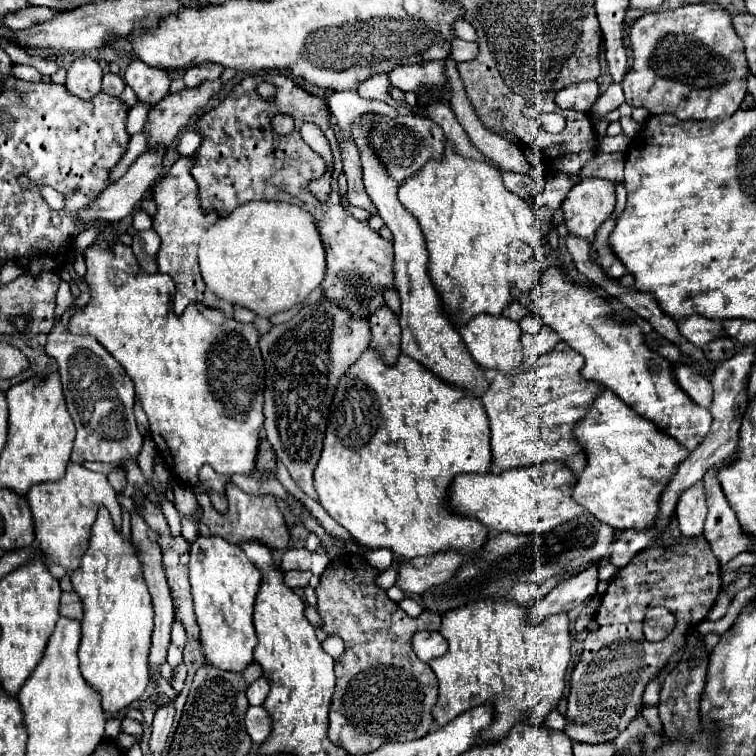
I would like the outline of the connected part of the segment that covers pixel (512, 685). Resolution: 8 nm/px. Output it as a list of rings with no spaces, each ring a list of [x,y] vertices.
[[[504,597],[504,599],[476,599],[476,603],[466,603],[464,607],[456,607],[456,611],[448,611],[448,613],[442,615],[440,633],[448,639],[448,645],[450,645],[450,647],[448,647],[448,653],[446,653],[444,657],[438,657],[438,659],[432,659],[432,661],[430,661],[430,667],[432,667],[432,671],[438,675],[438,685],[440,685],[440,689],[438,689],[438,703],[436,703],[434,711],[432,711],[432,715],[434,715],[434,719],[436,719],[438,725],[446,725],[446,723],[452,721],[456,715],[460,715],[460,713],[464,713],[464,711],[468,711],[468,709],[472,709],[472,707],[476,707],[476,705],[480,705],[480,703],[492,701],[492,703],[494,703],[496,719],[494,719],[494,723],[480,735],[480,743],[494,743],[494,741],[502,739],[502,737],[510,731],[510,727],[512,727],[516,721],[544,723],[548,711],[558,705],[558,701],[560,701],[560,697],[562,697],[562,693],[564,693],[564,687],[566,687],[566,685],[564,685],[564,675],[566,675],[566,667],[568,667],[568,661],[570,661],[570,619],[568,619],[568,611],[550,615],[550,617],[546,617],[544,623],[532,625],[532,623],[528,623],[528,609],[530,609],[530,607],[520,607],[514,599]]]

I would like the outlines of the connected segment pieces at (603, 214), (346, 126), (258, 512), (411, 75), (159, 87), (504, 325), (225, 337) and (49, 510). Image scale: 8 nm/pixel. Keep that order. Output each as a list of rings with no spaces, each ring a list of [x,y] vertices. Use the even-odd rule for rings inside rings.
[[[584,179],[580,185],[574,185],[566,199],[562,201],[562,211],[564,211],[564,221],[568,227],[568,233],[578,235],[586,239],[588,243],[594,243],[596,229],[612,215],[614,205],[616,205],[616,195],[614,195],[616,183],[608,179]]]
[[[342,91],[342,93],[332,93],[332,97],[328,99],[328,107],[332,111],[332,115],[338,119],[338,127],[344,135],[344,139],[354,141],[352,139],[352,121],[358,115],[364,115],[366,111],[374,111],[380,115],[388,115],[392,117],[392,113],[398,113],[394,107],[382,103],[382,101],[370,101],[370,99],[362,99],[356,91]]]
[[[228,483],[226,485],[226,493],[234,493],[234,499],[230,499],[230,507],[226,515],[220,515],[218,511],[214,511],[209,496],[206,493],[198,495],[197,501],[202,507],[202,519],[200,519],[200,535],[220,535],[230,543],[242,543],[248,539],[260,539],[260,541],[268,541],[272,543],[272,547],[286,547],[290,541],[290,531],[286,527],[284,515],[276,505],[276,499],[272,495],[248,495],[246,491],[242,491],[238,485]]]
[[[432,61],[420,65],[400,65],[390,75],[392,87],[400,91],[412,91],[418,97],[420,105],[444,103],[450,105],[448,77],[446,77],[446,61]]]
[[[132,59],[128,63],[124,71],[124,79],[134,89],[140,101],[152,103],[152,105],[156,105],[168,93],[168,87],[170,87],[170,77],[166,69],[150,67],[140,59]]]
[[[476,315],[466,323],[454,325],[462,335],[470,355],[486,369],[500,369],[504,373],[512,373],[522,363],[522,345],[520,345],[520,327],[516,321],[504,315]]]
[[[98,239],[83,251],[83,256],[87,268],[84,279],[90,285],[92,299],[70,319],[68,331],[76,335],[94,335],[124,367],[126,375],[134,381],[136,397],[150,421],[152,439],[168,469],[186,485],[198,481],[198,469],[204,463],[224,475],[254,473],[254,459],[264,423],[264,363],[256,325],[226,319],[222,311],[214,311],[202,303],[190,303],[184,315],[176,315],[172,311],[172,279],[162,273],[148,275],[140,271],[132,248],[118,241]]]
[[[68,463],[66,475],[60,481],[46,481],[32,485],[26,497],[34,517],[34,533],[40,551],[48,561],[62,565],[66,571],[76,571],[80,567],[80,557],[88,549],[90,527],[96,519],[100,505],[108,507],[116,527],[120,527],[122,523],[116,491],[108,483],[106,475],[94,473],[80,463]]]

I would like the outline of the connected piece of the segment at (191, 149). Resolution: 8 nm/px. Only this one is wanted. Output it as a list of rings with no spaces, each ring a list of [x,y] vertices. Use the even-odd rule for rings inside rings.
[[[186,131],[179,138],[177,151],[180,156],[192,156],[201,142],[202,136],[198,132]]]

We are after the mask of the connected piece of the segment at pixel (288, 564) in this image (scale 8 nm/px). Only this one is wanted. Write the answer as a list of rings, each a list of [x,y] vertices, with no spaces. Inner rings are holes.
[[[292,547],[292,549],[284,551],[280,567],[284,571],[290,571],[290,569],[300,569],[300,571],[310,569],[310,551],[306,547],[302,547],[302,549],[294,549]]]

